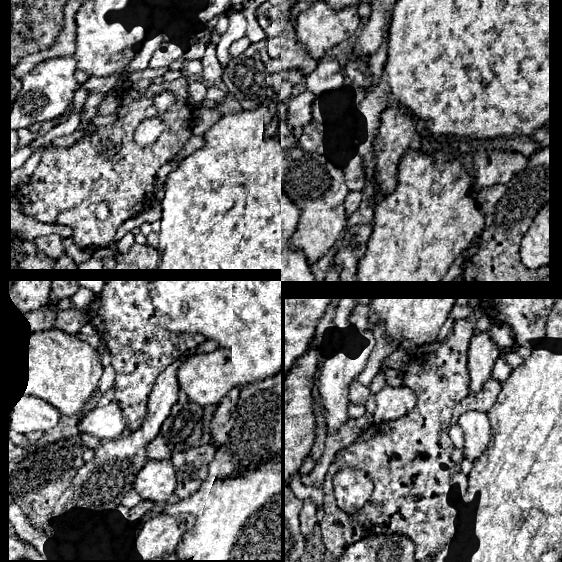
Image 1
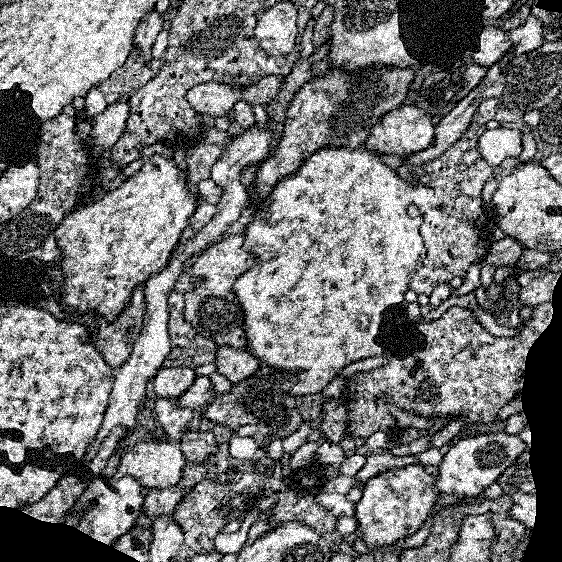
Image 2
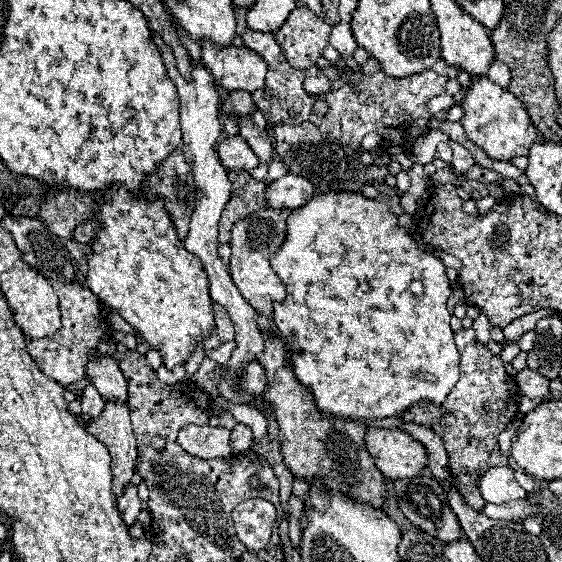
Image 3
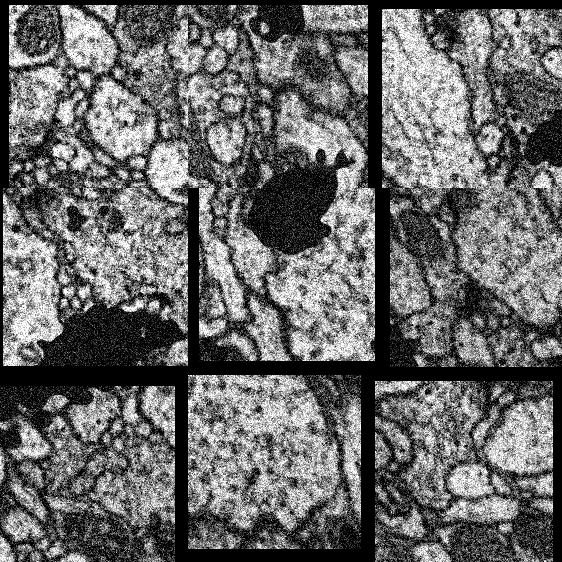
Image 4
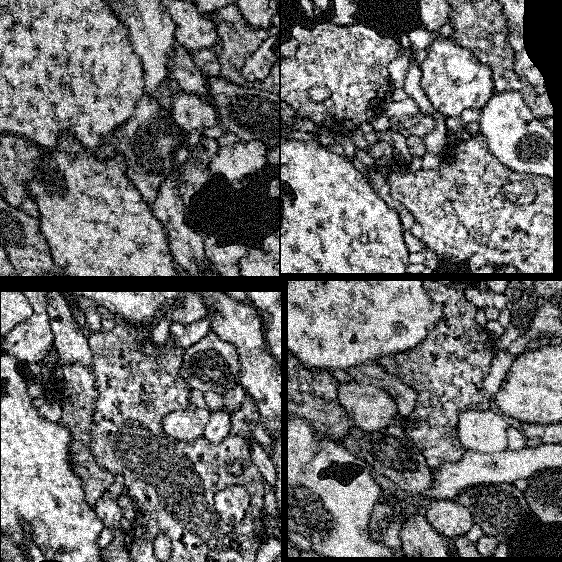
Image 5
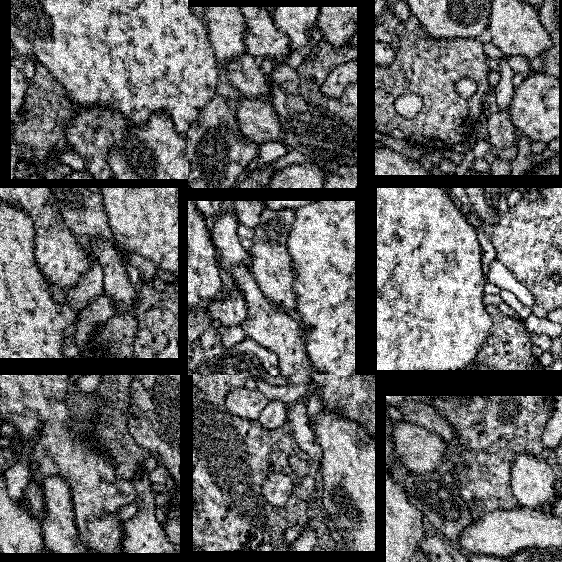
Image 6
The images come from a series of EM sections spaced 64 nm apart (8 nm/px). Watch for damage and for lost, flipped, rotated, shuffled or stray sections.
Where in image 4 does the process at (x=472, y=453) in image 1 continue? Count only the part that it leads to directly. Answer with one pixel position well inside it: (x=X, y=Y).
(x=489, y=140)

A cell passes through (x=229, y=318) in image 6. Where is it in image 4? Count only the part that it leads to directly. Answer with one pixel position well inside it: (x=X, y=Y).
(x=217, y=307)

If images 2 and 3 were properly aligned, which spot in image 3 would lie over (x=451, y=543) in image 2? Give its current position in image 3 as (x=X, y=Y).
(x=558, y=95)

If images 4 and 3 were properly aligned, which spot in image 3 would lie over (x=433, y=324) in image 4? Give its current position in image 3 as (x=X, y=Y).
(x=60, y=346)

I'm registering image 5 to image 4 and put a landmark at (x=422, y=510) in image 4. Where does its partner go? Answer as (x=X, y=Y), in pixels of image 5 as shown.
(x=438, y=467)

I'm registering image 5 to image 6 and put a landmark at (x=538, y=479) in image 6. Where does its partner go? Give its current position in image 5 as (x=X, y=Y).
(x=482, y=422)

